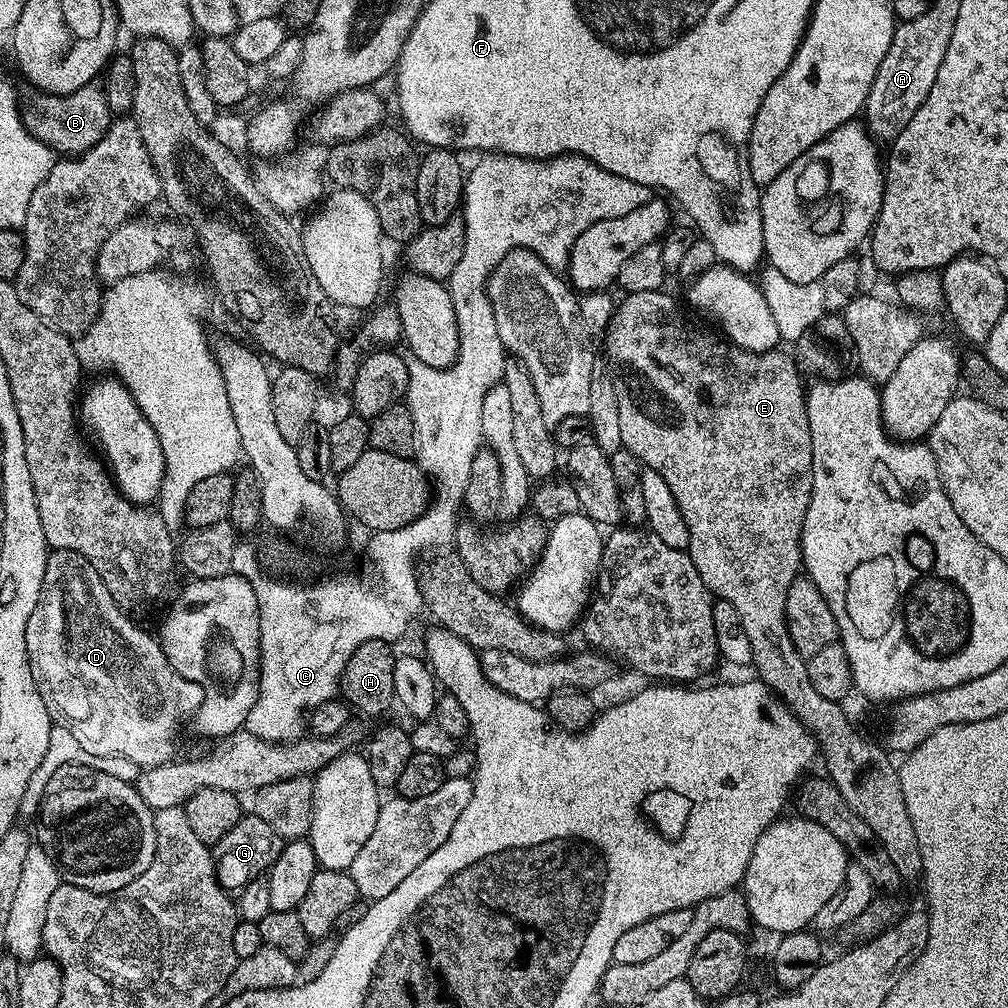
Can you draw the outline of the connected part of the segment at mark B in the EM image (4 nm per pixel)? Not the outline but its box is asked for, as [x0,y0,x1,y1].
[22,82,114,158]

